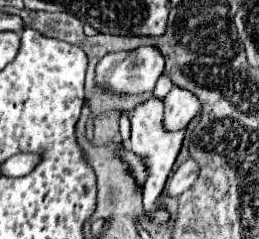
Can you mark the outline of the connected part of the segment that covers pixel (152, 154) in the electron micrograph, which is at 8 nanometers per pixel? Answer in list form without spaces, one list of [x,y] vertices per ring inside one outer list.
[[[150,98],[142,106],[138,106],[134,110],[130,122],[132,122],[132,130],[142,130],[142,137],[141,133],[130,133],[128,142],[128,147],[142,159],[148,168],[148,176],[144,182],[144,210],[152,214],[154,222],[166,222],[168,220],[168,212],[158,204],[158,196],[162,194],[162,188],[168,180],[168,174],[172,170],[172,164],[180,152],[182,138],[184,138],[184,130],[166,132],[162,128],[162,112],[164,112],[164,104],[162,104],[162,100],[156,100],[156,98]]]

